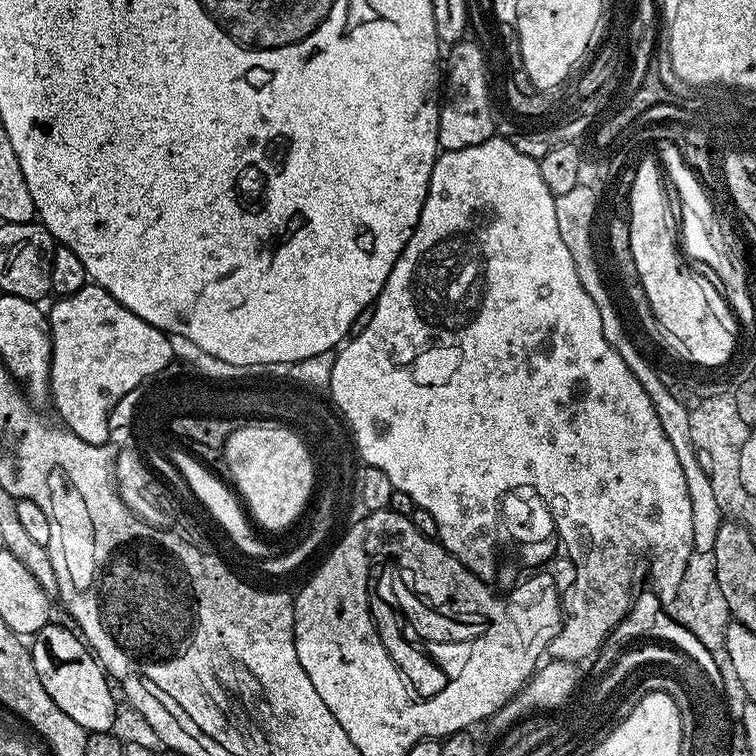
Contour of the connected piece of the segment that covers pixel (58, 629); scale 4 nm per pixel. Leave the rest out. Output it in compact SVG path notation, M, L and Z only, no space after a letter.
M49 622L45 628L38 630L36 635L31 637L30 651L34 670L38 670L38 678L42 681L46 694L50 694L50 698L54 698L54 703L69 718L74 718L78 726L82 726L89 733L111 732L117 727L117 693L103 666L93 656L92 649L71 627L68 628L63 628L56 622Z

